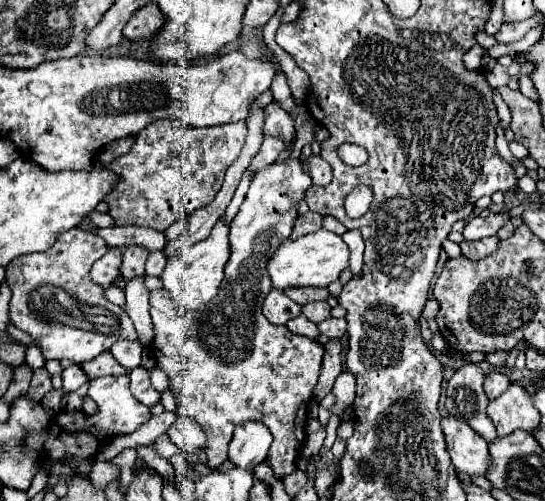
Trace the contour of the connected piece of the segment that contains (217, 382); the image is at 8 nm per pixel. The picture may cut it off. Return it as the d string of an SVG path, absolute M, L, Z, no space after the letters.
M300 160L268 164L254 176L238 214L230 222L232 254L224 270L226 276L214 302L208 302L206 306L202 306L202 310L186 312L180 306L174 306L170 292L164 288L150 292L150 316L154 324L152 354L158 362L158 368L166 372L166 376L176 388L178 416L194 418L206 430L206 456L208 468L212 470L226 462L226 444L230 442L234 428L246 420L264 422L274 436L266 458L266 464L272 468L274 478L282 480L284 476L296 470L300 448L306 440L306 408L312 400L312 390L322 370L324 348L318 340L292 334L286 326L270 324L262 314L262 302L272 290L270 274L266 274L266 262L274 256L274 250L282 244L282 240L288 240L294 220L298 216L296 206L310 186L312 180L304 172Z

